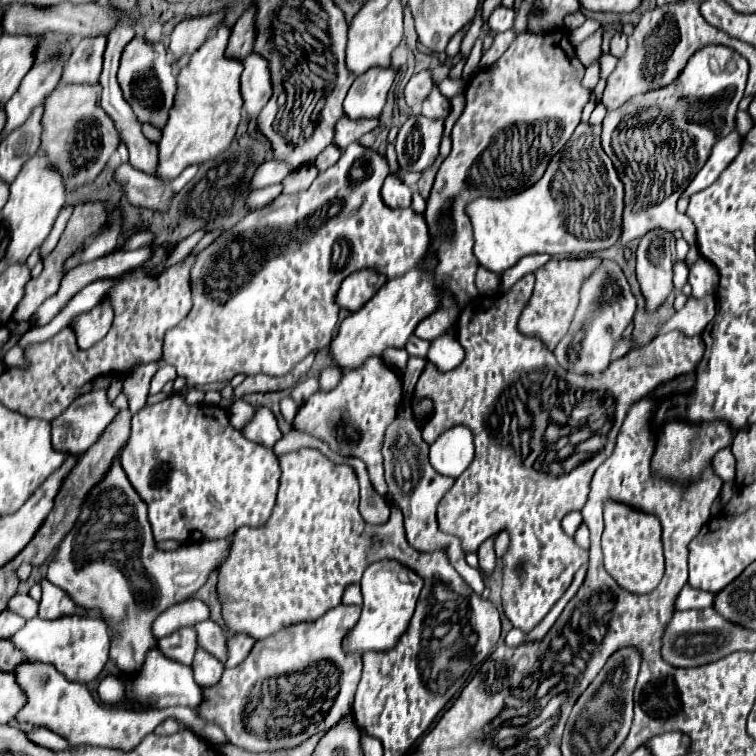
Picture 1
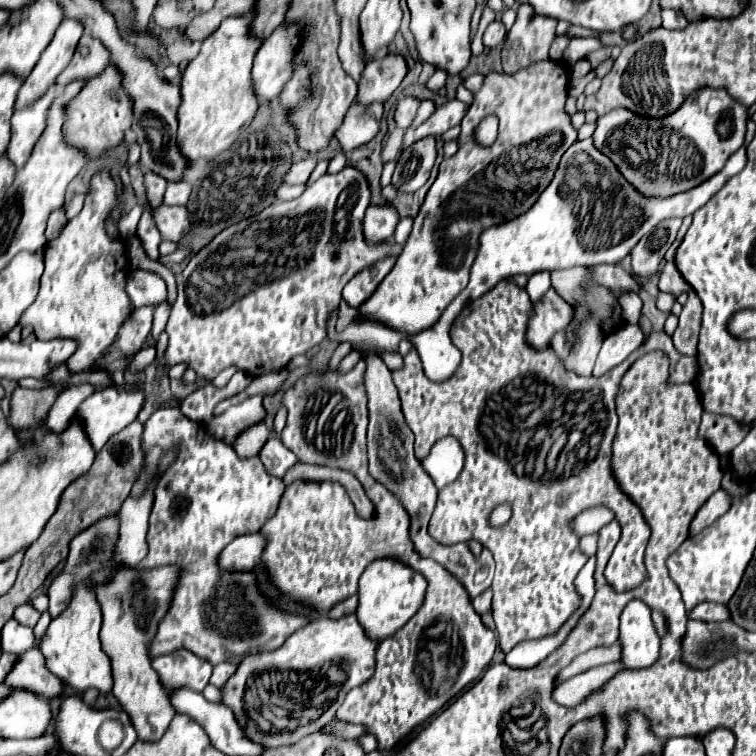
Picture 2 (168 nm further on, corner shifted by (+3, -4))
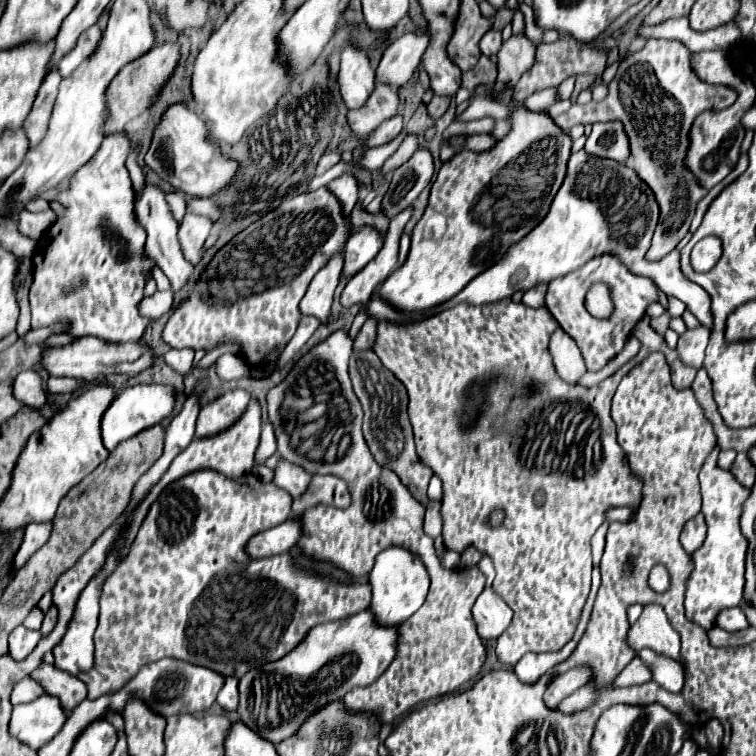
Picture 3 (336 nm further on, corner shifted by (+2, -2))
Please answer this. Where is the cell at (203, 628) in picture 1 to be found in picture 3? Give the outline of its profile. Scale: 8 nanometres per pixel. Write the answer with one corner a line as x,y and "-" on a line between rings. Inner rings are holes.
236,676
224,678
224,686
222,686
216,702
228,710
236,710
236,706
238,706
238,678

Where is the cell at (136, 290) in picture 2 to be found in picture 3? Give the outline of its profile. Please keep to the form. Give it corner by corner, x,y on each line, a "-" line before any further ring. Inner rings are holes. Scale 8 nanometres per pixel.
172,290
156,292
154,296
148,296
140,302
140,316
156,320
162,314
166,314
170,308
172,308

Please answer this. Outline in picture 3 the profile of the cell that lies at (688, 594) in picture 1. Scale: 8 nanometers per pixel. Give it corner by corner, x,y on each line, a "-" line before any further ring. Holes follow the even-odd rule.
736,606
730,610
722,610
720,616
716,618
716,626
720,626
722,630
728,630
728,632
736,632
736,630
744,630
748,626
748,620
746,620
744,612

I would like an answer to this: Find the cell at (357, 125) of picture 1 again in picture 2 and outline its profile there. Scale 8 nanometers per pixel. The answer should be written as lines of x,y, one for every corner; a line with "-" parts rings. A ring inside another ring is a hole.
353,102
345,114
343,124
335,132
343,150
351,152
357,146
373,140
375,134
379,132
381,116
383,116
383,104
363,106
363,104

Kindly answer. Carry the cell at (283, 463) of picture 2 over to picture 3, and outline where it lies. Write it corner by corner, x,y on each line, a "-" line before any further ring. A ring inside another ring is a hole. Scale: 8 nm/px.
280,458
274,468
274,484
284,488
286,492
290,492
294,498
306,490
308,482
310,482
308,478
310,478
310,474
302,466
284,462
284,458

